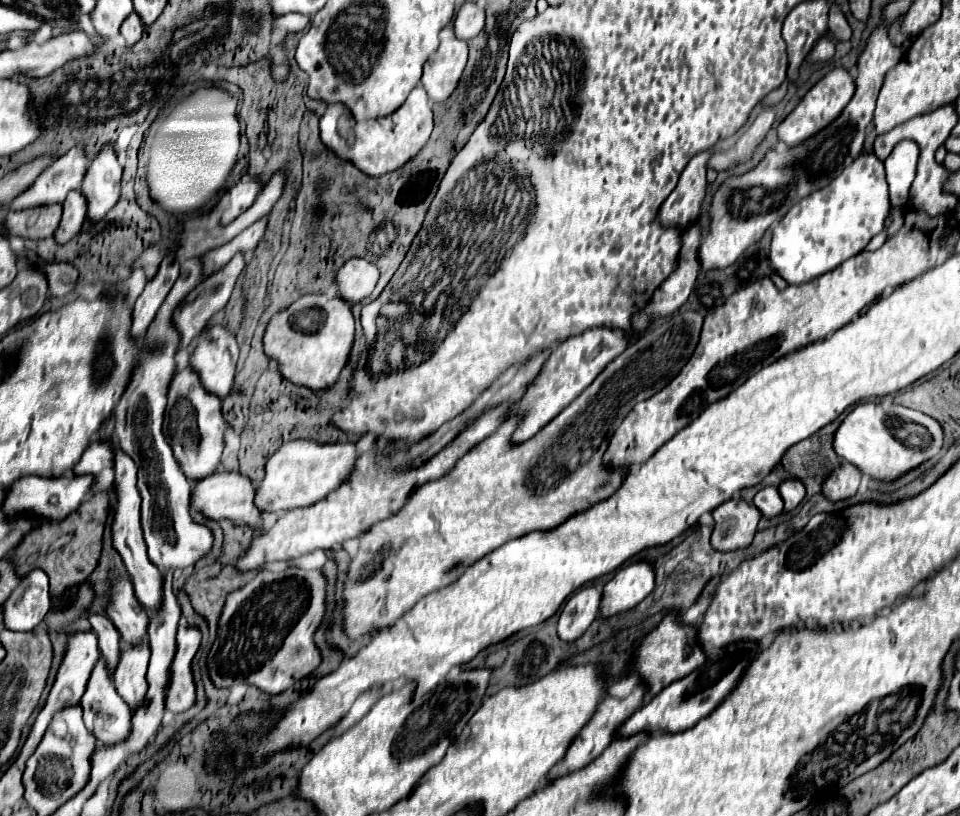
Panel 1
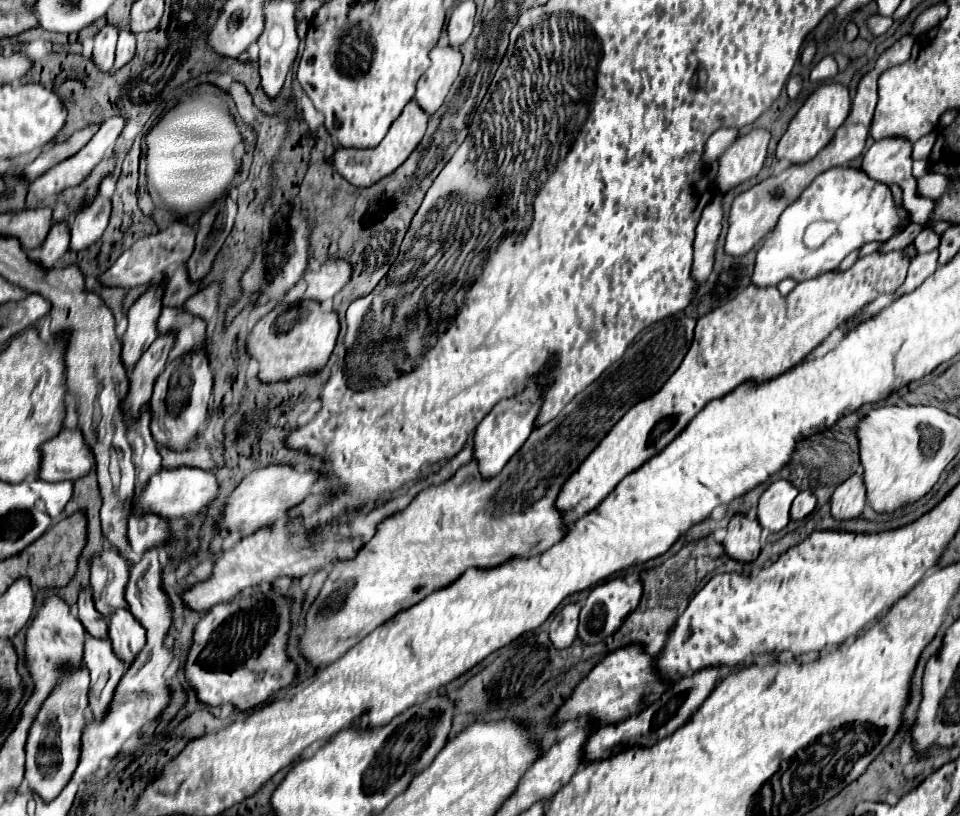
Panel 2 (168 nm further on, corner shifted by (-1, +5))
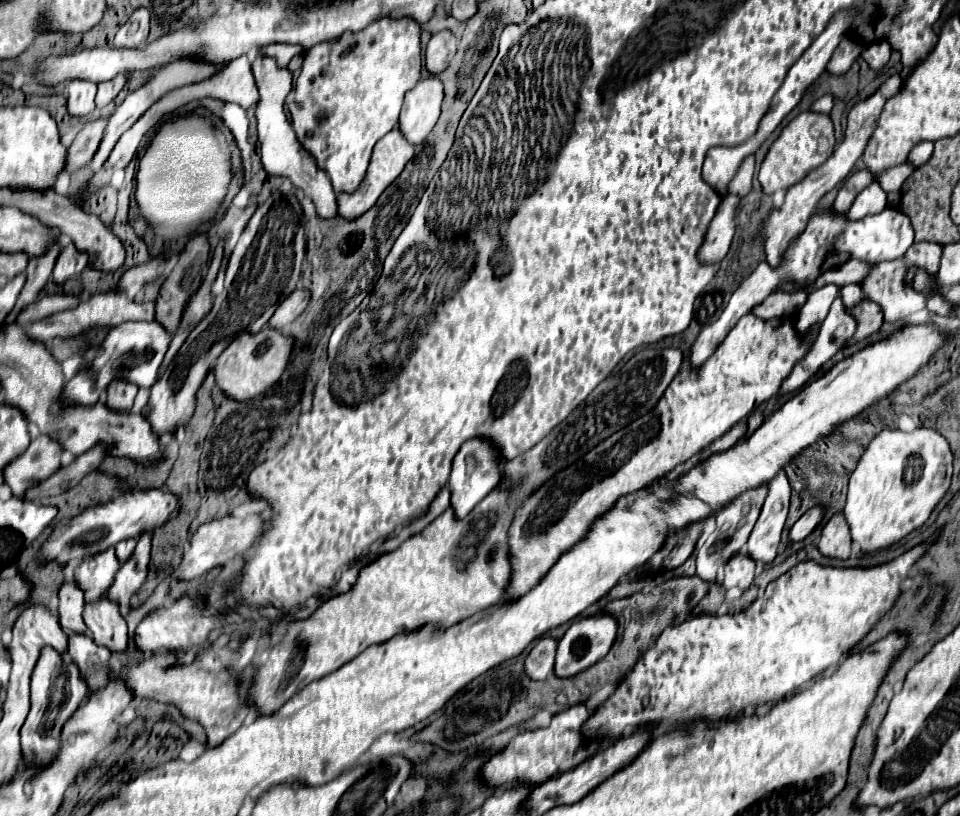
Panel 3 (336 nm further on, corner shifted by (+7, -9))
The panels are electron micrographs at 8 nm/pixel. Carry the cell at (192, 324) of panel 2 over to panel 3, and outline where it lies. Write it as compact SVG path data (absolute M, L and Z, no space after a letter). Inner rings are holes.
M122 323L114 329L110 329L108 337L104 339L102 347L104 353L98 355L90 367L82 373L78 373L70 383L64 385L64 401L66 403L80 403L80 405L92 405L96 399L100 399L100 393L108 383L116 377L124 377L130 383L136 383L138 387L150 389L158 381L158 373L164 361L164 355L168 351L168 343L172 341L174 333L164 331L160 323ZM74 383L92 383L92 385L74 385ZM94 389L94 391L92 391Z

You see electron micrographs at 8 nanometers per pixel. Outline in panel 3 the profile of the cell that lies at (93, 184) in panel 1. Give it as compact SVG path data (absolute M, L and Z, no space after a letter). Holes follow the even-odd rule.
M68 243L58 255L58 261L54 267L54 281L64 283L70 277L80 275L86 265L88 265L88 253L78 251L74 243Z

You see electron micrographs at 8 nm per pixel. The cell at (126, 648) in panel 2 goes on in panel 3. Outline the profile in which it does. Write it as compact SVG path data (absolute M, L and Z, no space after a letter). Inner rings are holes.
M106 597L98 603L90 603L84 609L84 623L96 645L108 647L112 653L122 653L128 647L128 625L120 615L116 603Z

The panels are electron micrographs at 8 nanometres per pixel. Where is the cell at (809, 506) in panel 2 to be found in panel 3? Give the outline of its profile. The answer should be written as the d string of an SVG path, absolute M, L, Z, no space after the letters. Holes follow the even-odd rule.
M812 507L810 511L806 511L806 513L792 525L792 529L790 529L790 533L788 533L790 541L802 541L806 535L810 535L812 529L822 521L822 515L824 515L822 507Z

